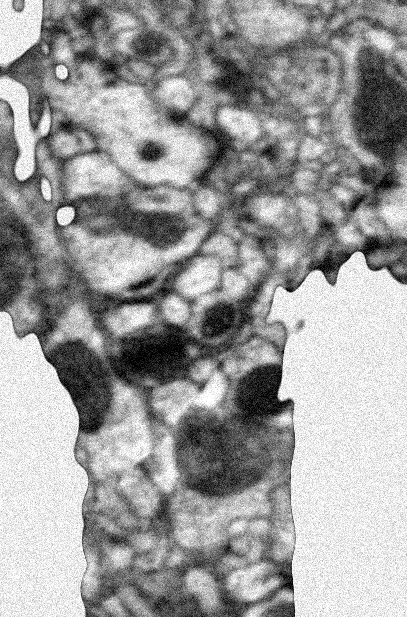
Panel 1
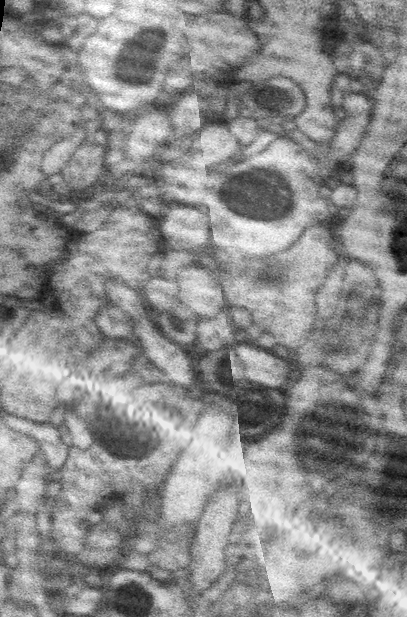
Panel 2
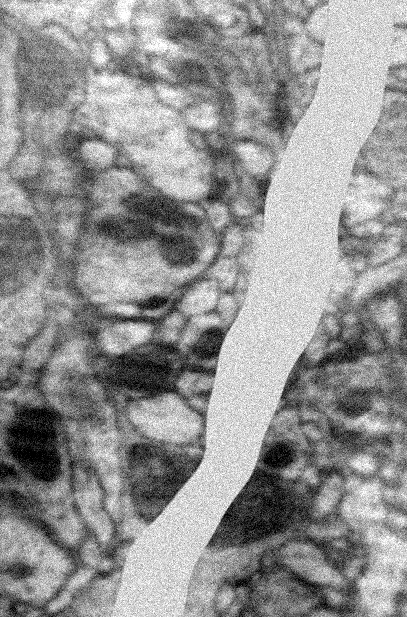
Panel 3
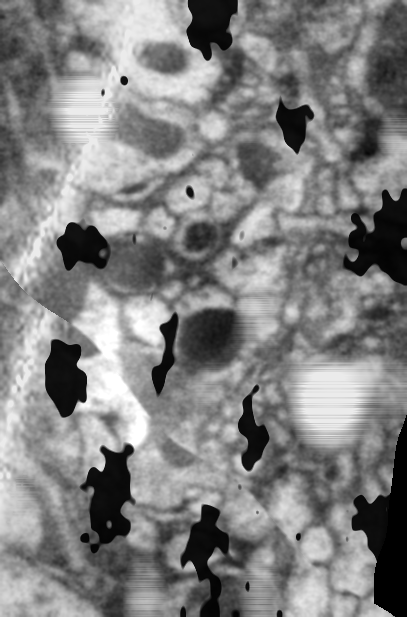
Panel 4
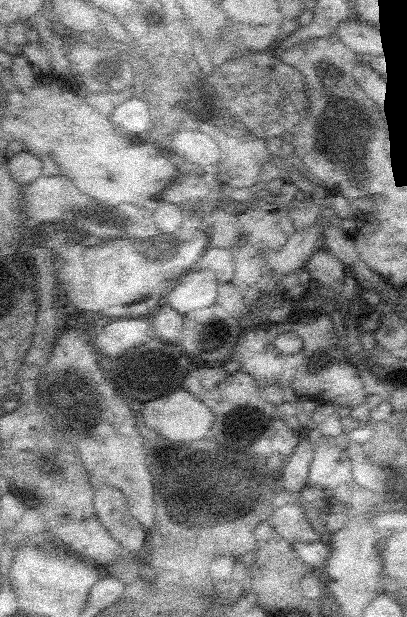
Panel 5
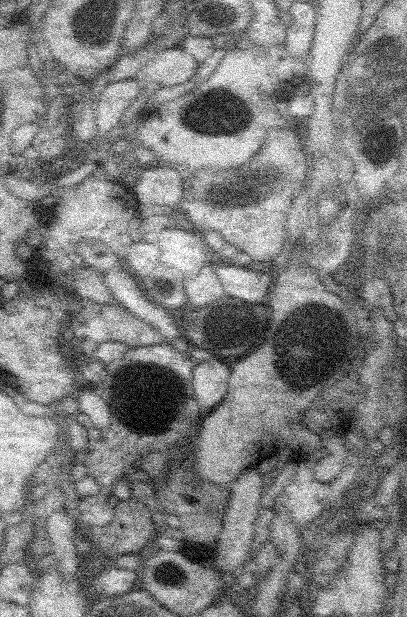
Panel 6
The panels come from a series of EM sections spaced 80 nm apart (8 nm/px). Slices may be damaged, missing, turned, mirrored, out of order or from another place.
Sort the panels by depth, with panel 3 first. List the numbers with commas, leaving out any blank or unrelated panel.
3, 5, 1, 4, 6, 2

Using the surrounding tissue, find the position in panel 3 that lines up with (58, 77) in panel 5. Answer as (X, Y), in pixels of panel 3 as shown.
(132, 66)

